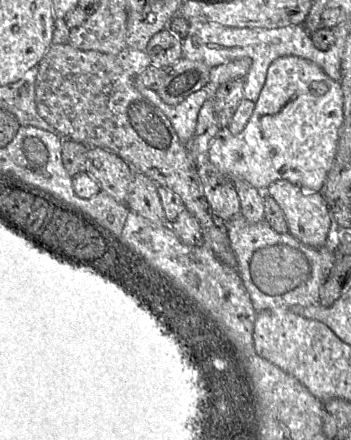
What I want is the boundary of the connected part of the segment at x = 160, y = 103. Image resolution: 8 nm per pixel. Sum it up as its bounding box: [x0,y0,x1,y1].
[136,83,211,150]

